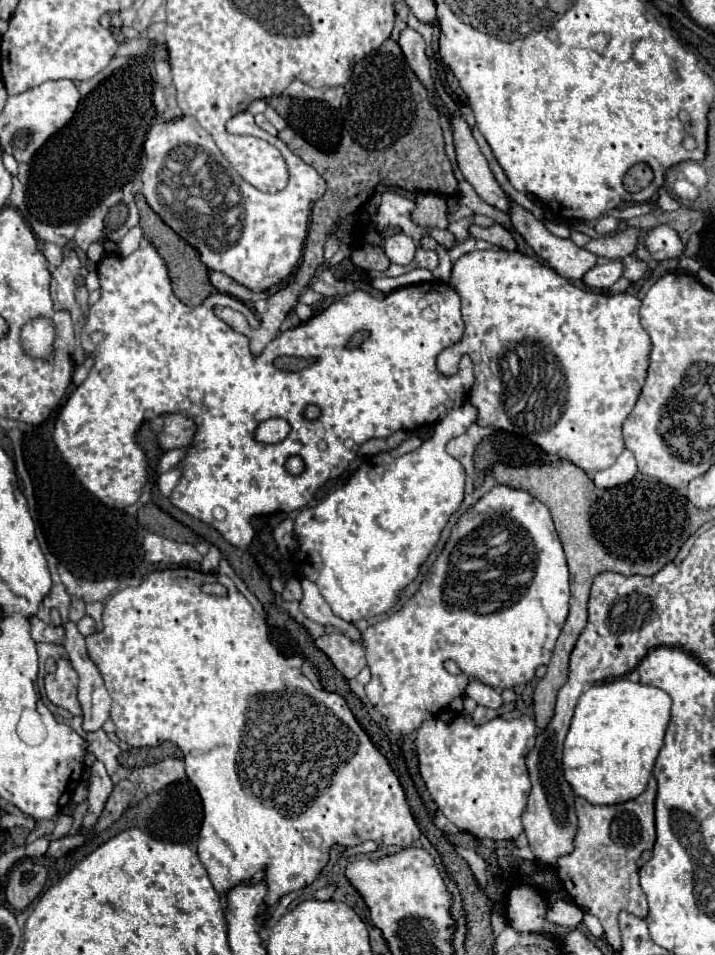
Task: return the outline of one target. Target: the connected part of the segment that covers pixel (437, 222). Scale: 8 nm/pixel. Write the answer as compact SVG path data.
M420 193L416 199L416 209L412 213L412 221L416 221L420 227L448 229L448 219L444 215L444 209L446 209L446 197Z

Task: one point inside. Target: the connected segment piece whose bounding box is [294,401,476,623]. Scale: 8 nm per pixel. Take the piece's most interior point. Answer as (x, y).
(365, 543)

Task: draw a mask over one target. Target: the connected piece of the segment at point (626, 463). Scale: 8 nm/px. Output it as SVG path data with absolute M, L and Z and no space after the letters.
M624 449L622 455L618 457L618 461L612 467L598 471L594 475L594 485L600 487L600 489L610 489L610 487L632 481L634 475L636 475L636 459L634 459L632 451Z

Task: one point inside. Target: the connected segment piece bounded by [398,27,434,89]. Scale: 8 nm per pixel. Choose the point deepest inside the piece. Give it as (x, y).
(411, 41)

